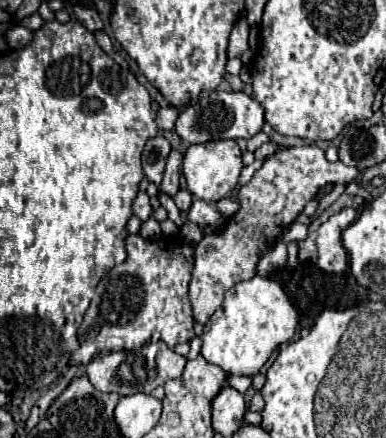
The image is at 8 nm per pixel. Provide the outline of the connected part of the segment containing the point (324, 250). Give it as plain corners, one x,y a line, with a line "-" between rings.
344,208
332,218
328,218
316,236
318,248
318,268
330,274
340,274
348,266
348,254
342,246
342,230
356,220
354,208

